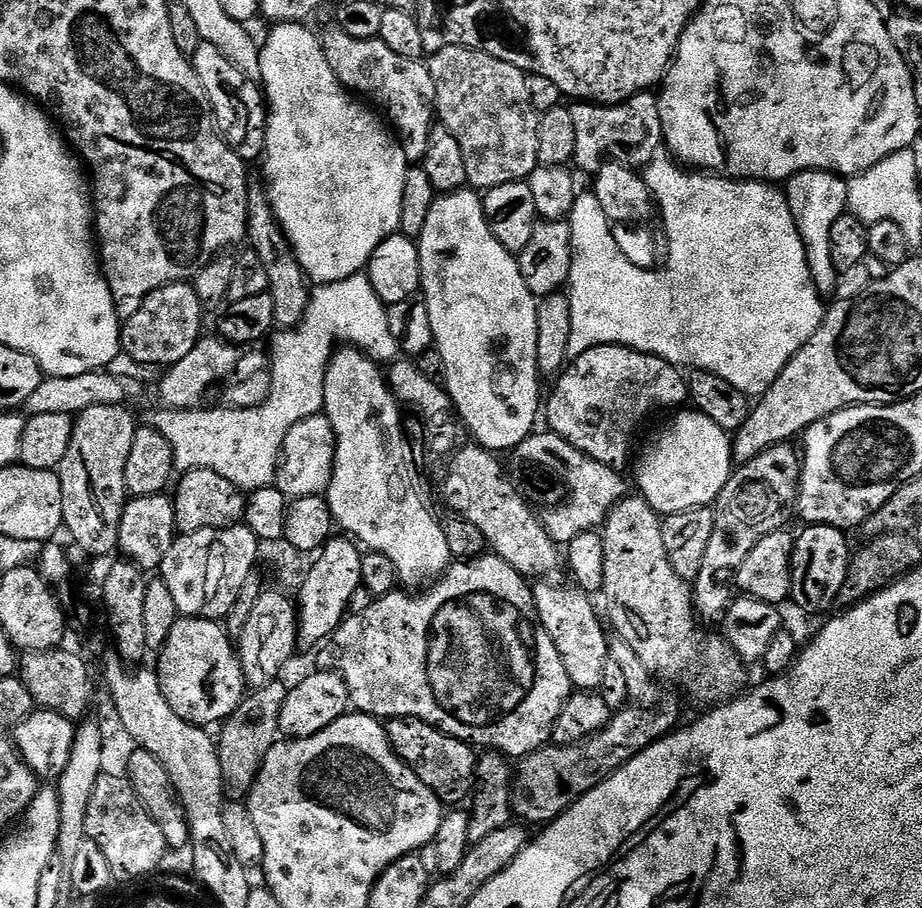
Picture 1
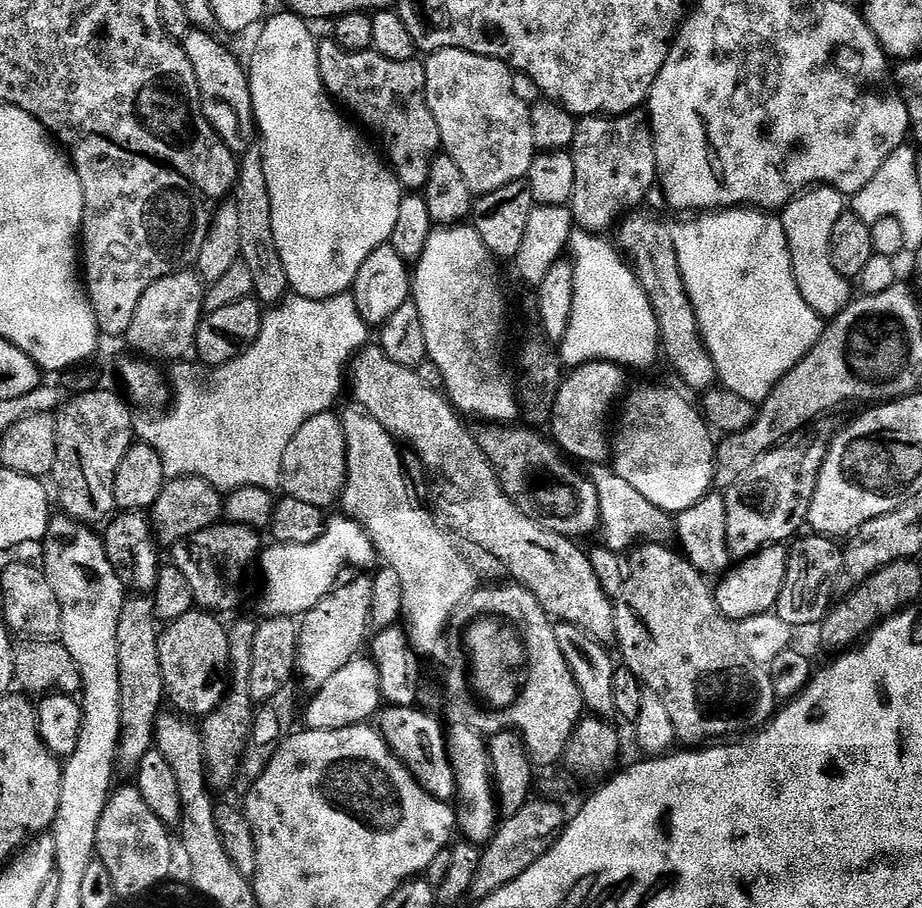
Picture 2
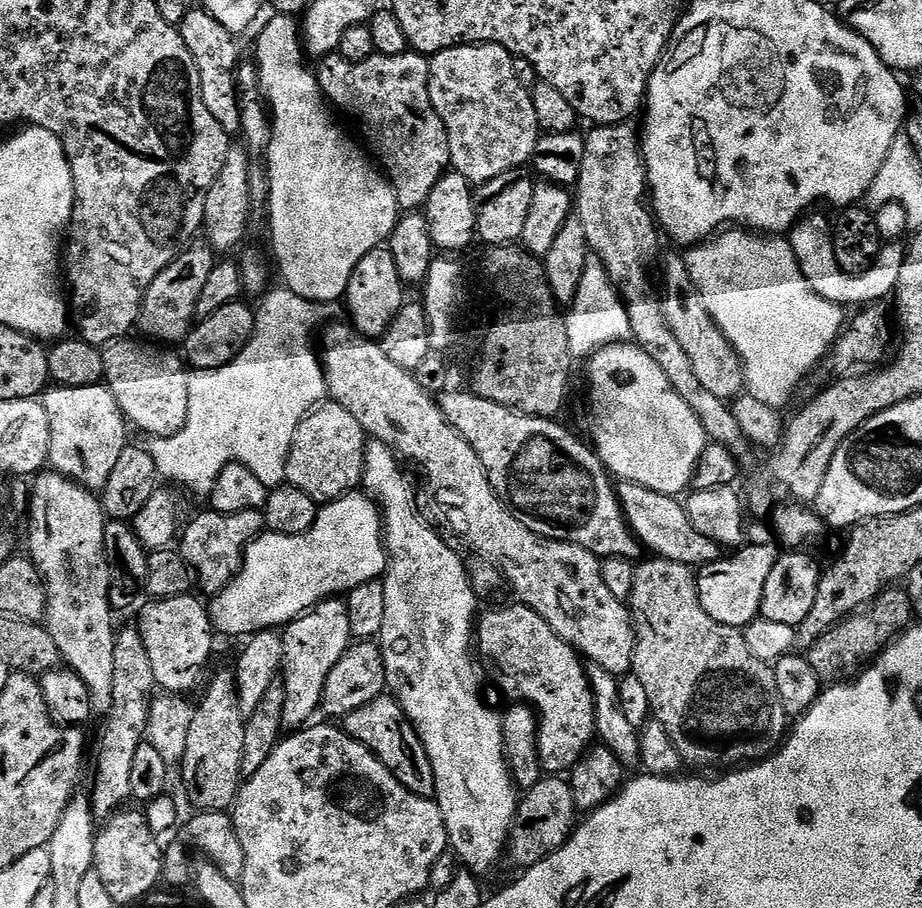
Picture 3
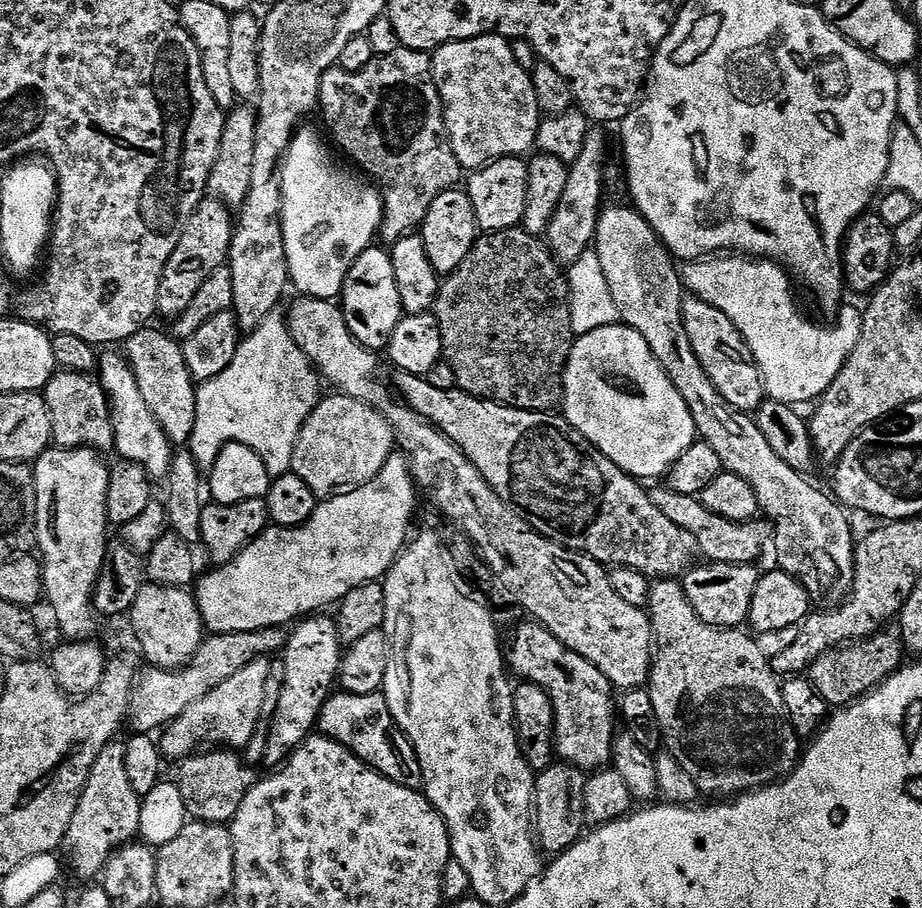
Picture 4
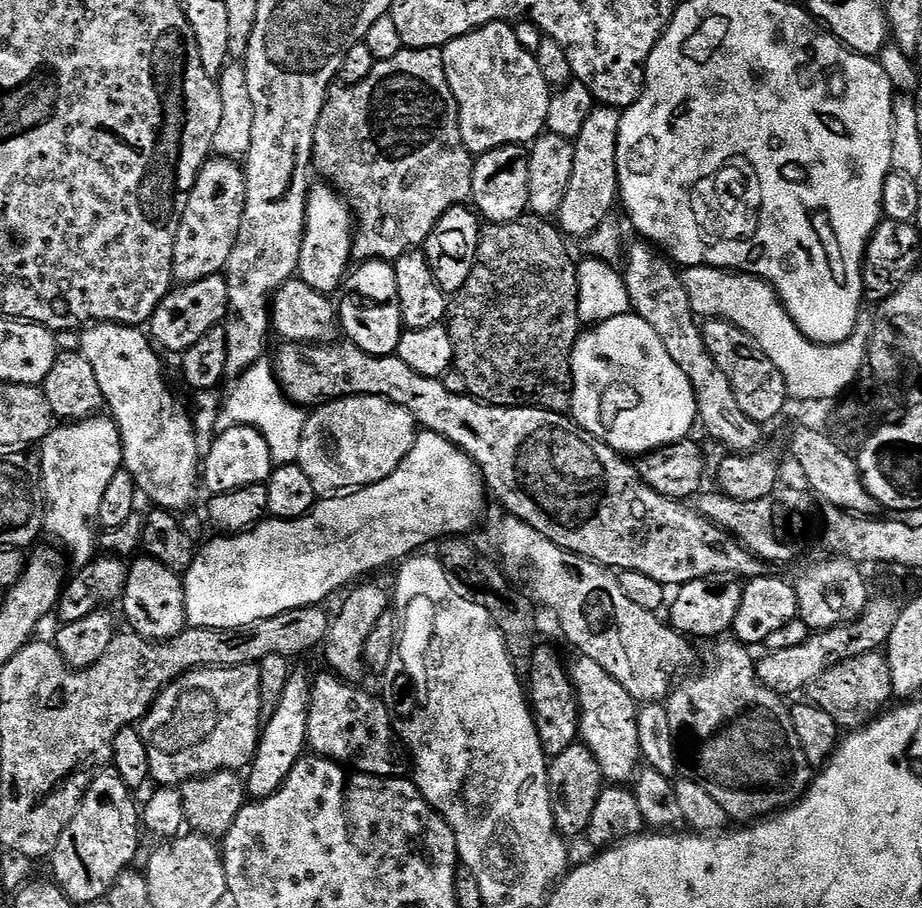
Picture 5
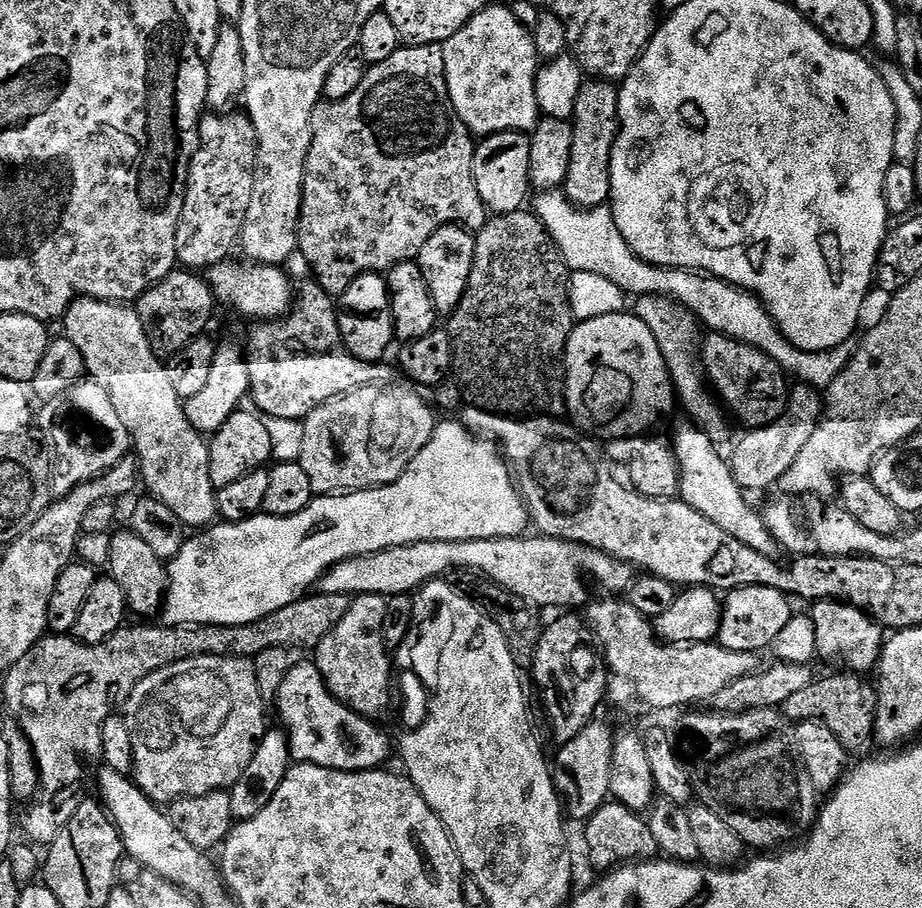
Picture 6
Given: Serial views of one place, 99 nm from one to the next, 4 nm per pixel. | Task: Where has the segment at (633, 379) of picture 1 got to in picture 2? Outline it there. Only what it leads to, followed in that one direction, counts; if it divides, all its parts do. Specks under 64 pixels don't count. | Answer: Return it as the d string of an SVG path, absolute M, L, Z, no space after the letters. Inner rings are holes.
M595 360L589 364L580 364L577 368L571 369L571 371L561 379L560 389L556 395L556 401L552 407L550 417L550 425L552 424L550 436L573 461L585 460L588 466L600 466L607 461L604 460L607 456L609 459L610 432L608 436L608 419L612 416L612 407L614 407L616 403L616 407L621 403L622 397L629 387L629 385L627 386L627 374L629 375L621 365L612 364L609 360Z

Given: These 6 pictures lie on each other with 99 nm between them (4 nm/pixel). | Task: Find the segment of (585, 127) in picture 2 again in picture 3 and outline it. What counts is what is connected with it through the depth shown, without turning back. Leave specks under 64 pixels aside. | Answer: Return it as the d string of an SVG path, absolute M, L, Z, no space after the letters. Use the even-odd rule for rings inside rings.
M631 123L623 124L602 124L593 127L592 133L584 136L584 153L582 154L582 170L580 179L574 185L574 210L578 219L582 222L582 230L586 230L588 247L593 253L596 252L599 261L608 271L612 283L616 285L620 299L628 307L628 317L632 326L635 343L645 348L662 366L666 378L672 383L672 388L682 399L694 410L694 414L702 422L705 437L717 444L725 444L733 450L740 450L746 444L746 437L739 425L738 418L732 412L731 407L725 401L719 400L702 382L698 380L698 374L694 372L694 366L690 362L690 354L682 350L682 342L674 336L674 330L670 328L664 317L665 305L662 300L656 297L656 288L648 277L648 256L656 252L656 232L658 224L646 203L648 186L648 168L644 165L644 154L642 151L642 136L639 131L632 129Z

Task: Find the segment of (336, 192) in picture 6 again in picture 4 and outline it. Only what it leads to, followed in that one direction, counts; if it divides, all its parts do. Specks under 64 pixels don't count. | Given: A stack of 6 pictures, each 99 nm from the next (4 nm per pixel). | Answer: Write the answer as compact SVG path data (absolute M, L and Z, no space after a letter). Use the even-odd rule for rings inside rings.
M403 46L397 47L395 52L386 54L385 56L376 56L369 62L365 68L357 72L347 72L338 66L326 70L326 74L322 74L320 79L320 99L318 101L318 112L324 115L324 124L328 127L328 132L332 135L332 140L365 172L368 176L373 176L377 180L378 191L382 197L384 219L380 223L379 239L385 245L391 246L396 241L401 240L404 236L415 233L417 229L423 225L426 214L430 210L430 206L434 202L434 198L438 198L438 194L455 189L456 184L462 175L460 163L454 158L451 148L448 147L448 137L444 131L444 104L440 100L440 95L436 89L435 82L432 81L432 57L427 52L412 52L409 48Z

